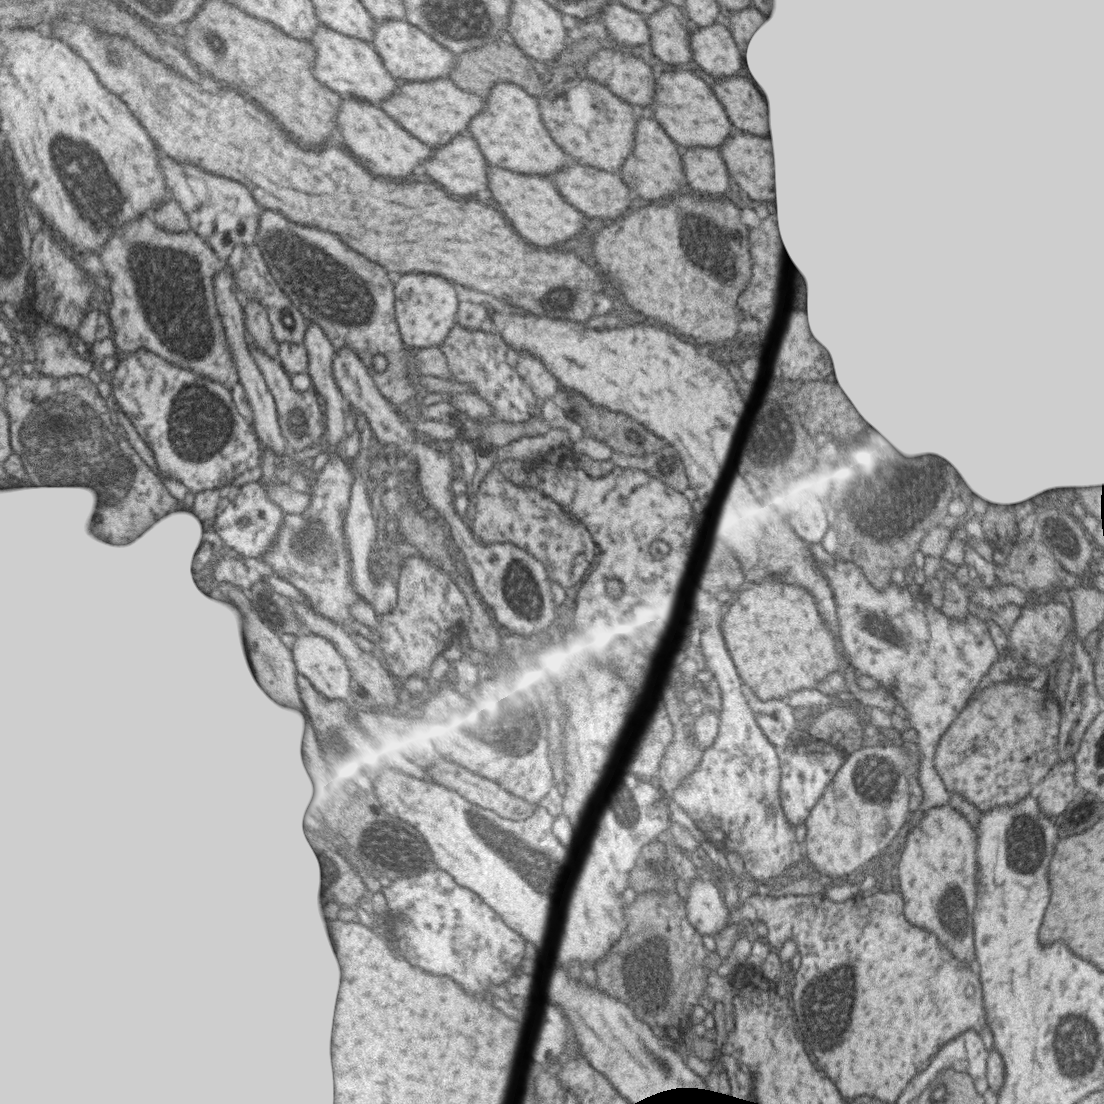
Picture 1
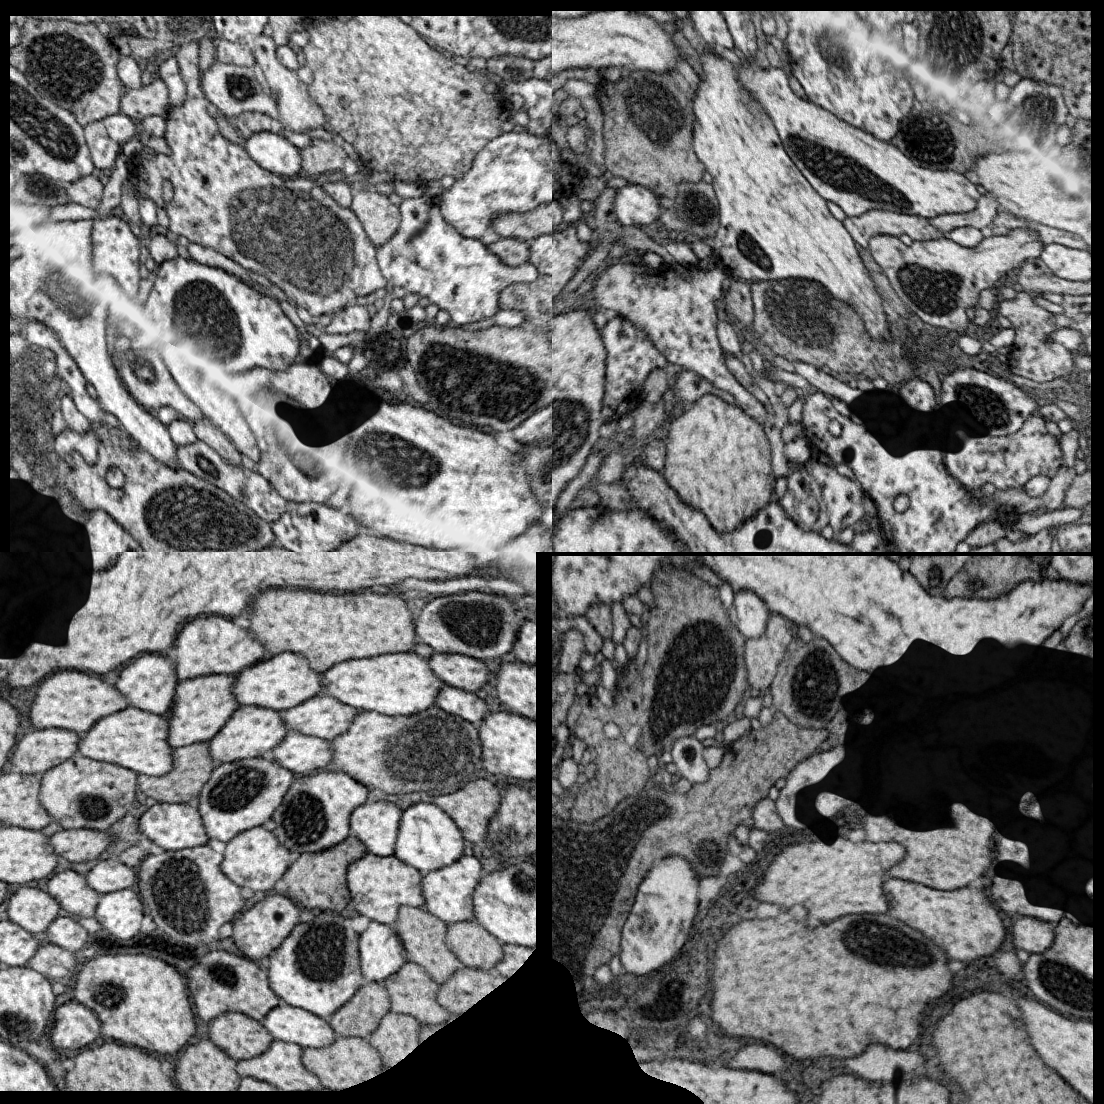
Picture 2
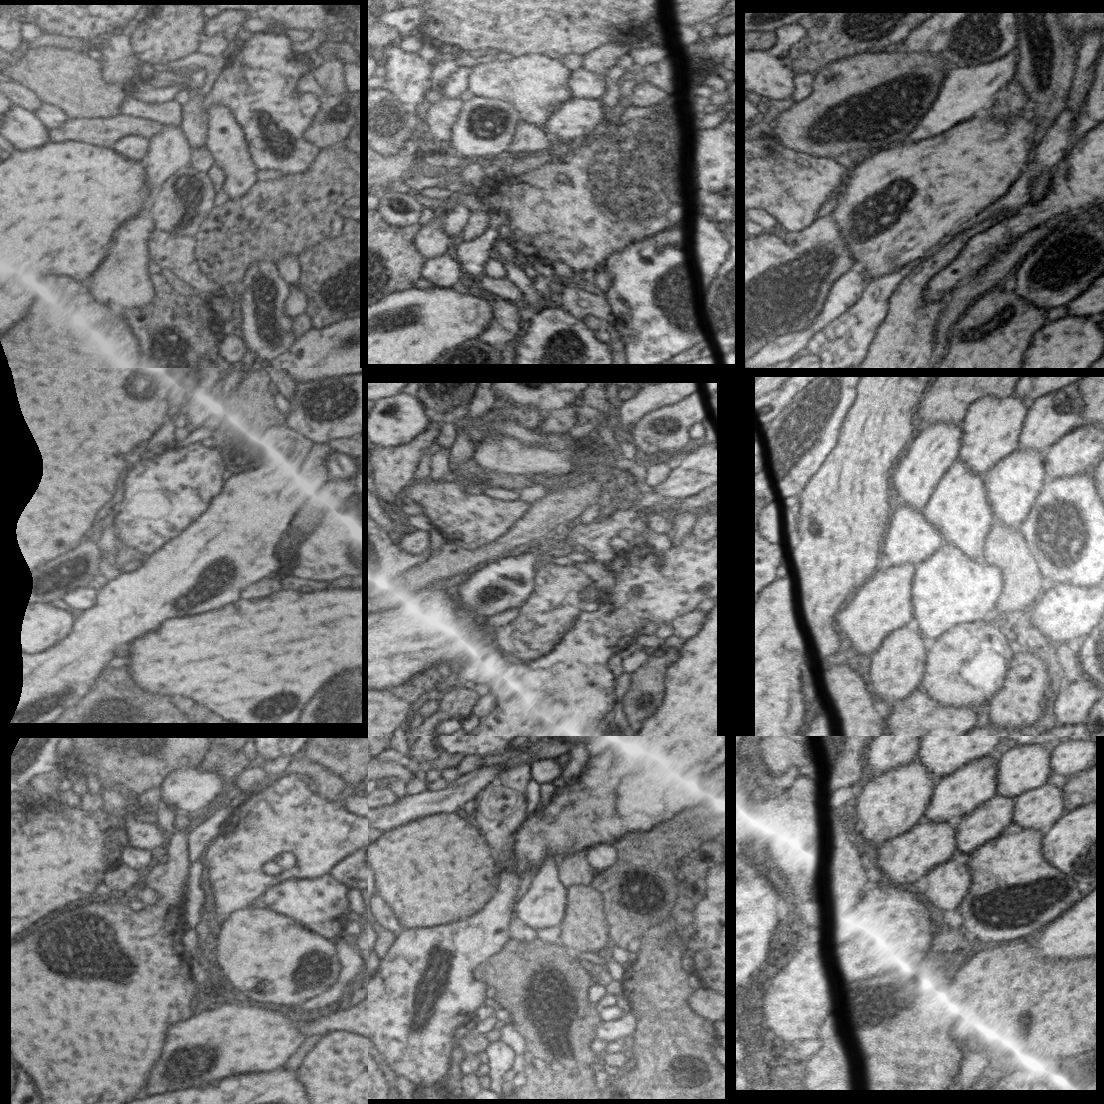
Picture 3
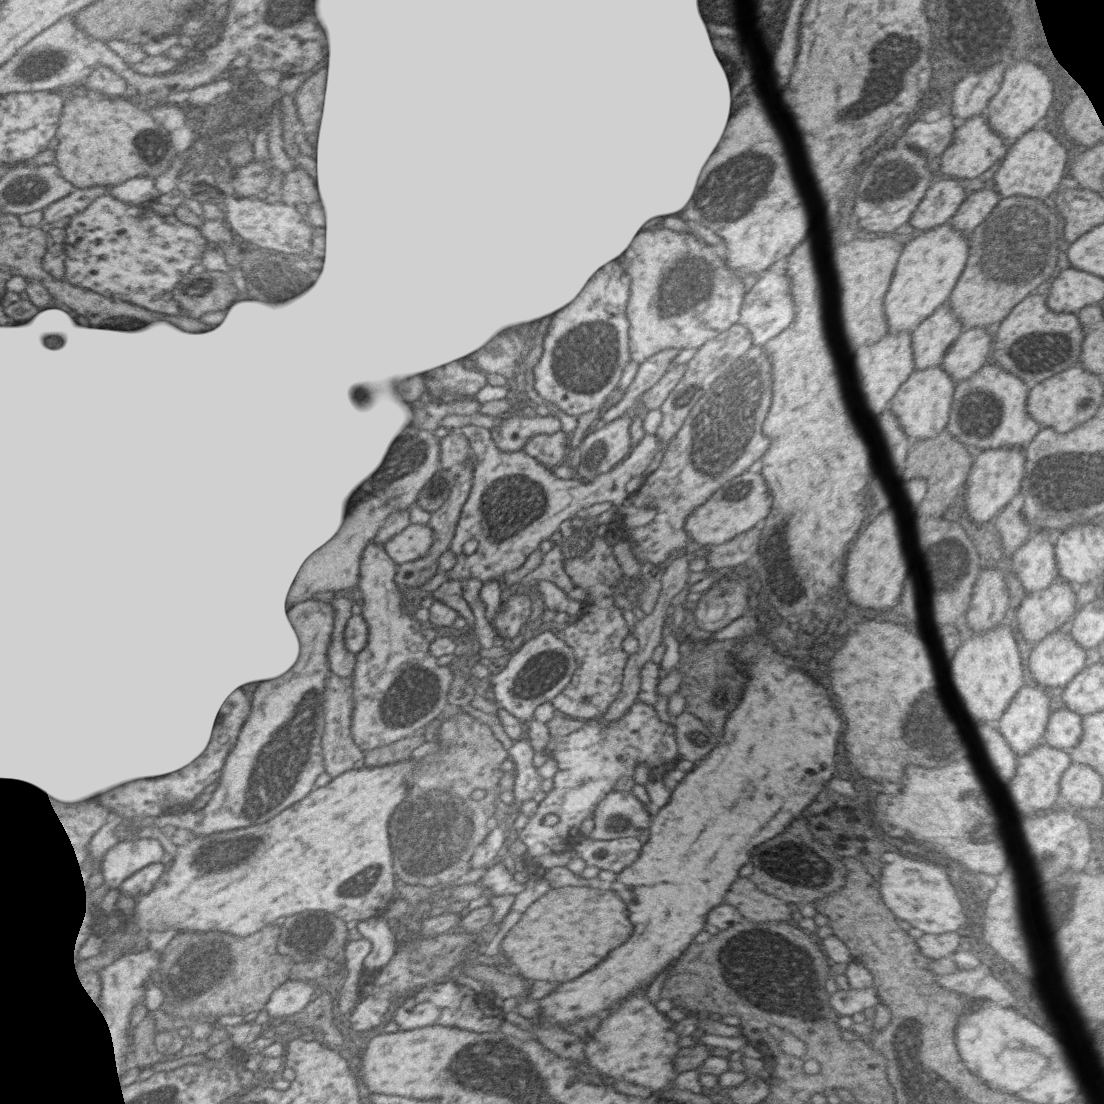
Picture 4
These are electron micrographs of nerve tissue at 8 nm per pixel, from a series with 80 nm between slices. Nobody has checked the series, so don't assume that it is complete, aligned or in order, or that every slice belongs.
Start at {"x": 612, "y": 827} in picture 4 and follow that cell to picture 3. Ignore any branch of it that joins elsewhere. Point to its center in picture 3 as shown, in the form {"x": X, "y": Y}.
{"x": 285, "y": 816}

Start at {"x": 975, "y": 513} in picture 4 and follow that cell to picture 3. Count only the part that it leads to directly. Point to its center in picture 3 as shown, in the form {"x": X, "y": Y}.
{"x": 1067, "y": 611}

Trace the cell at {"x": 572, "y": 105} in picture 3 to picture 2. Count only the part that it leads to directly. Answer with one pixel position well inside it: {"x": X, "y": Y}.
{"x": 275, "y": 153}

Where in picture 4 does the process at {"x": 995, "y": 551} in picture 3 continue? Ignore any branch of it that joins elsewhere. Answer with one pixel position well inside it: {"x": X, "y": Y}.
{"x": 946, "y": 466}

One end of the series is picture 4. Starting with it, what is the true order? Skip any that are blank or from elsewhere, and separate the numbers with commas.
4, 2, 1, 3

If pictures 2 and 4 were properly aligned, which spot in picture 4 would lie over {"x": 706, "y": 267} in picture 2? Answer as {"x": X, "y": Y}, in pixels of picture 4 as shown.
{"x": 376, "y": 932}

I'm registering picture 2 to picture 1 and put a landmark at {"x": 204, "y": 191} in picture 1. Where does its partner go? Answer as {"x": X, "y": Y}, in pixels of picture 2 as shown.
{"x": 338, "y": 533}

